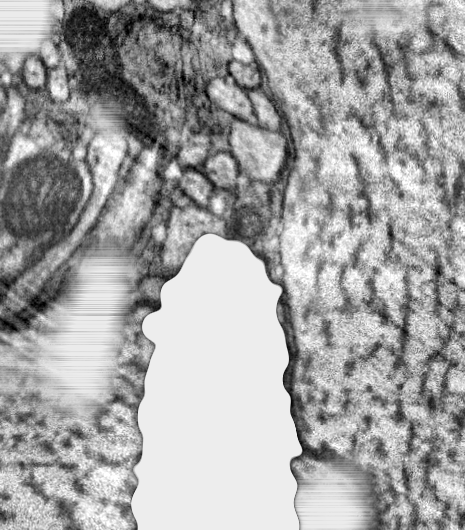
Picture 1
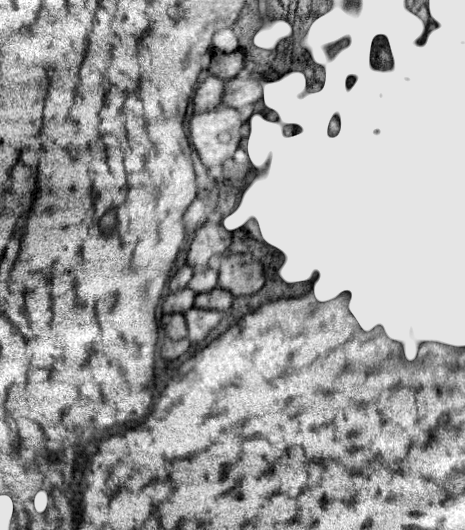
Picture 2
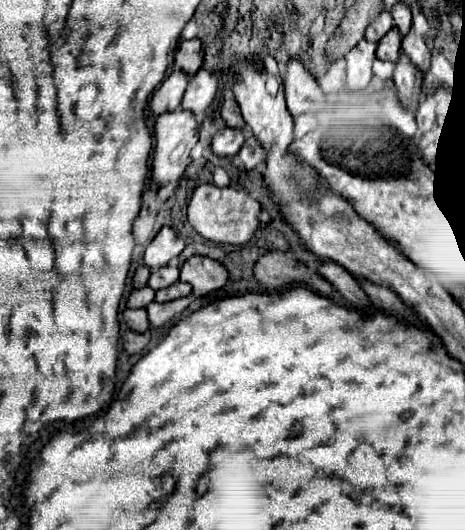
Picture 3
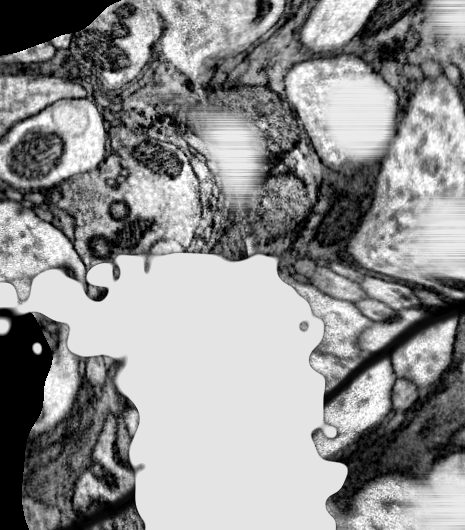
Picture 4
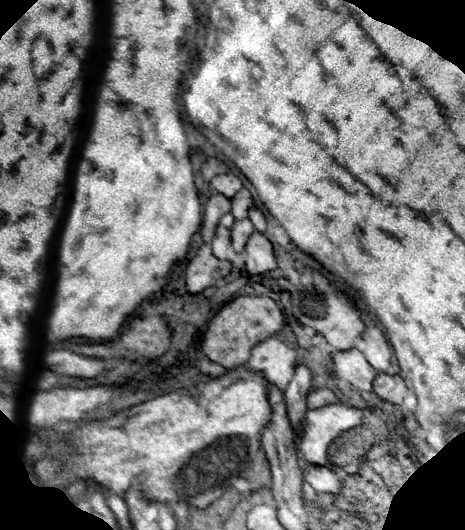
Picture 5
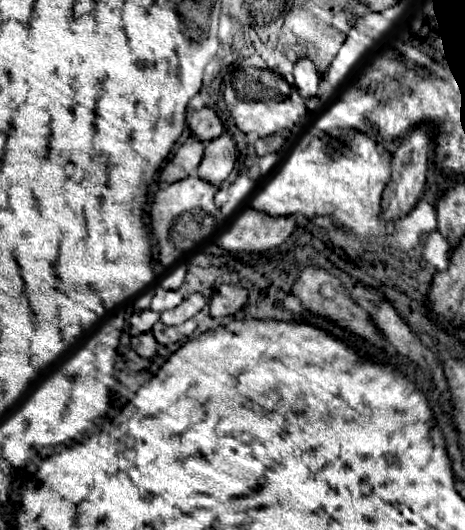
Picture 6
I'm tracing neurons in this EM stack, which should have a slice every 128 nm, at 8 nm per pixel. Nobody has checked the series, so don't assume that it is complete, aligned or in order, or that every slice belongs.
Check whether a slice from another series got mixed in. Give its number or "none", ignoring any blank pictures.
4

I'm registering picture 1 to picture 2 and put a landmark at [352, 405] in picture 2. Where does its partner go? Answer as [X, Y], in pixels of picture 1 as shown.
[103, 423]

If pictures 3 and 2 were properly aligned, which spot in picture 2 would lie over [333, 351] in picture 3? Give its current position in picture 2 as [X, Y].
[361, 359]

